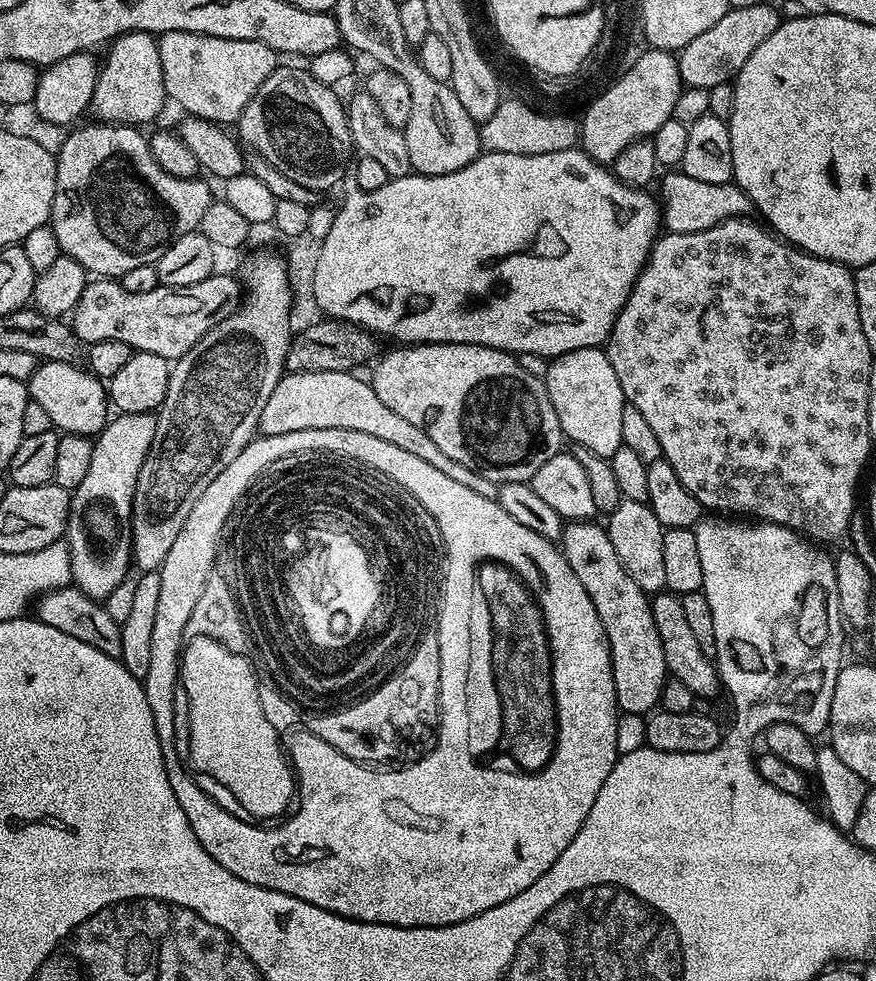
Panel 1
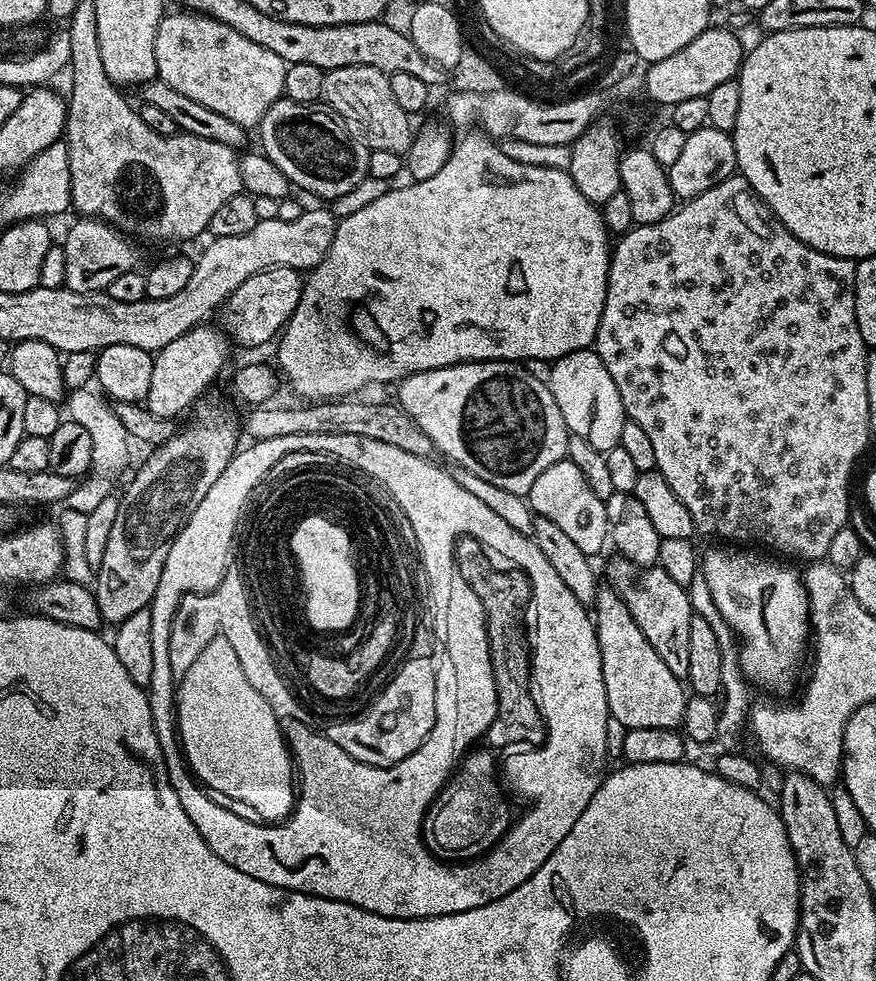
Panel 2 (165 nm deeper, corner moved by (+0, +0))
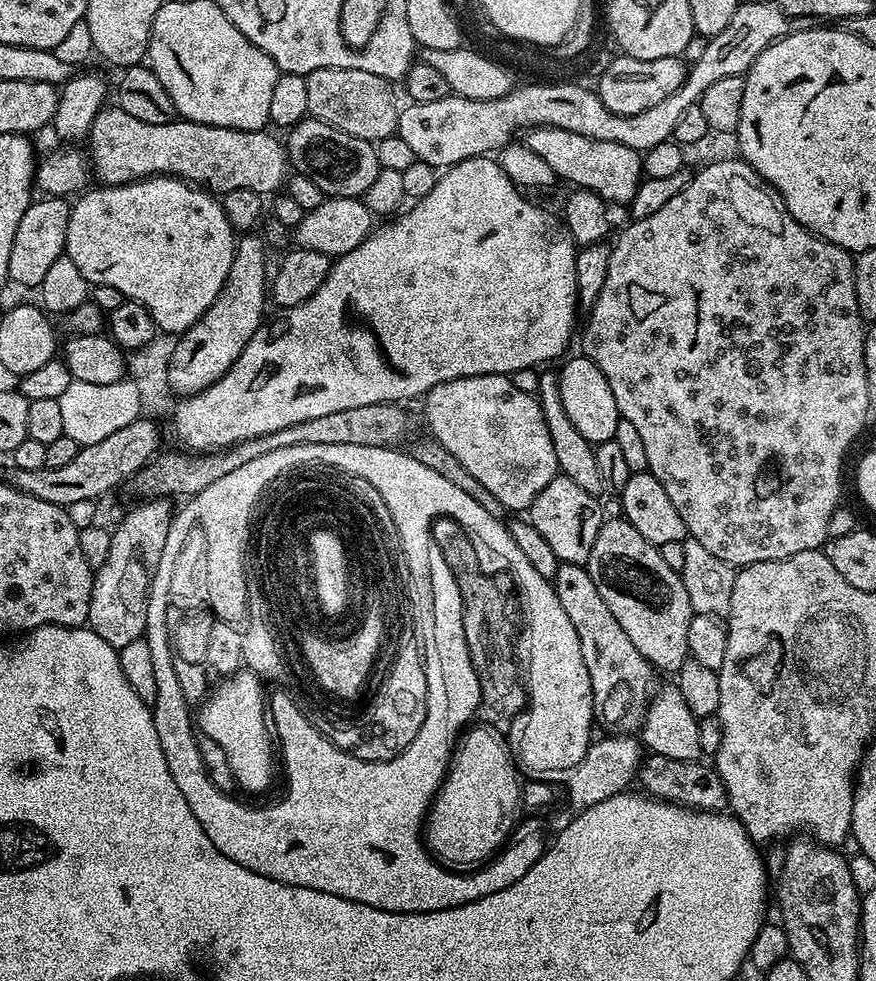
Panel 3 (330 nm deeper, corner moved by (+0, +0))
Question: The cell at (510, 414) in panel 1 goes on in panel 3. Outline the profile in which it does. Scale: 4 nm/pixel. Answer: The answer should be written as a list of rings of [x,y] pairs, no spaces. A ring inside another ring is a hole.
[[[486,374],[442,382],[428,391],[427,396],[423,397],[422,404],[424,404],[424,416],[428,419],[428,428],[432,431],[429,432],[431,439],[446,446],[446,450],[450,450],[450,454],[454,454],[454,458],[458,458],[458,462],[462,462],[462,466],[466,466],[466,470],[470,470],[470,474],[474,474],[474,478],[478,478],[478,482],[482,482],[482,486],[486,486],[486,490],[490,490],[490,494],[494,494],[494,498],[498,498],[498,502],[502,502],[502,506],[506,506],[509,513],[520,514],[527,510],[534,502],[534,498],[542,494],[542,490],[546,490],[546,486],[558,475],[558,458],[554,458],[554,442],[551,441],[550,430],[540,409],[539,399],[526,394],[523,390],[518,390],[518,386],[514,386],[514,382],[509,377]]]

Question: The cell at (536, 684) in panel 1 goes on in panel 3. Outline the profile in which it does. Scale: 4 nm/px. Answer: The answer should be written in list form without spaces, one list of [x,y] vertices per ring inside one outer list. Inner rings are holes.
[[[447,514],[432,521],[432,534],[446,563],[454,574],[454,580],[461,591],[462,625],[465,626],[466,645],[474,670],[481,686],[478,716],[493,728],[507,729],[518,713],[526,707],[526,688],[522,683],[522,672],[516,669],[516,656],[512,653],[512,624],[508,621],[508,596],[504,588],[484,572],[480,556],[476,553],[477,541],[468,531]]]

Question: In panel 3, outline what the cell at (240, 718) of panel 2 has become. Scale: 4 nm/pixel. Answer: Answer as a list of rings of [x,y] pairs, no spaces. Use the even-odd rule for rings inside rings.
[[[247,668],[223,679],[203,701],[199,718],[199,731],[222,748],[226,764],[235,782],[246,792],[258,794],[272,782],[274,776],[274,740],[266,709],[263,681]]]

